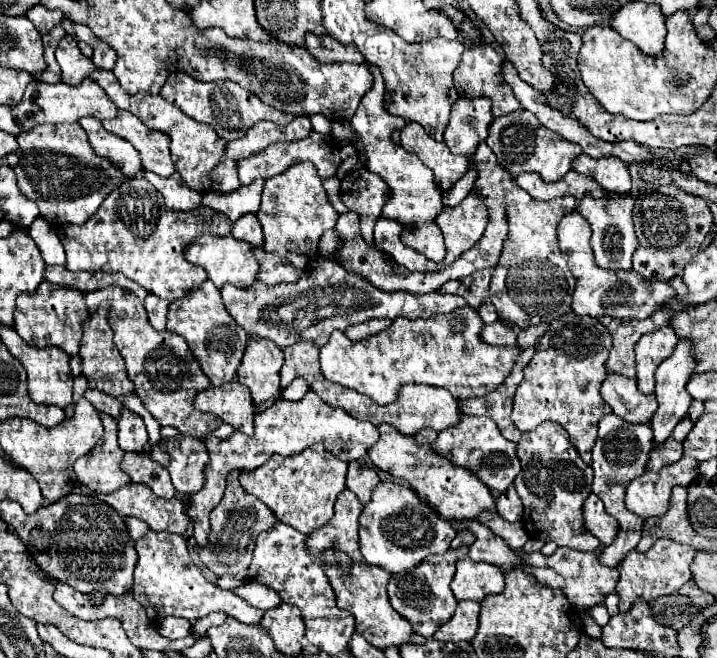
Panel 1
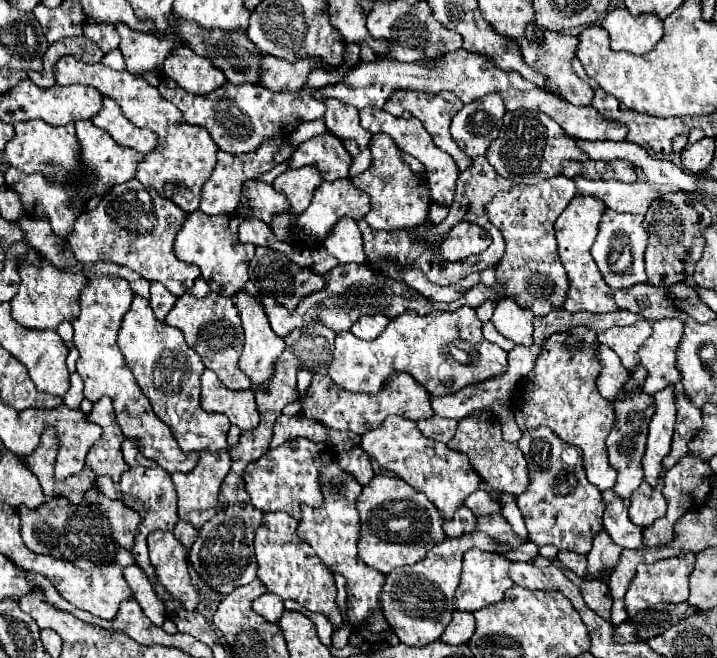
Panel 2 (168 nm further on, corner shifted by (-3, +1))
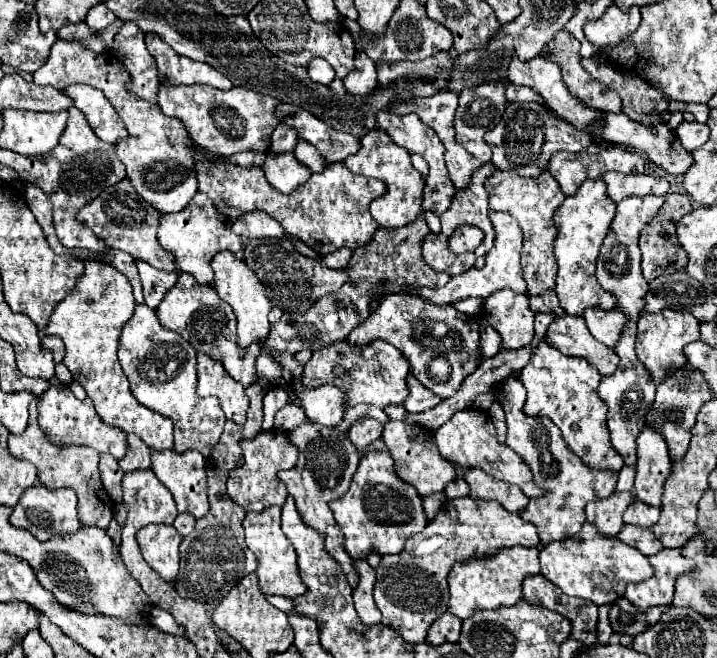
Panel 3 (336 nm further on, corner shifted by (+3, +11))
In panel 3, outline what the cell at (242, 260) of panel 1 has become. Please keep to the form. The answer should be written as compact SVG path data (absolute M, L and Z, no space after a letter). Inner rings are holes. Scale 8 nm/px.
M196 192L192 202L184 210L180 210L176 214L160 216L158 242L164 250L174 254L178 270L190 272L200 284L214 282L214 272L212 272L210 264L218 252L230 250L232 254L238 254L242 250L242 238L232 232L232 220L228 220L228 216L220 214L204 192Z

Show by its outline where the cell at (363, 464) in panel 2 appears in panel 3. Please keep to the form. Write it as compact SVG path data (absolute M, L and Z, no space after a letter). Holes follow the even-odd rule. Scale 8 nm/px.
M362 418L362 420L358 420L358 422L350 428L348 438L350 438L350 442L356 446L356 450L358 450L360 454L364 454L366 448L368 448L368 444L372 444L376 438L380 438L380 428L382 428L380 422L372 420L372 418Z

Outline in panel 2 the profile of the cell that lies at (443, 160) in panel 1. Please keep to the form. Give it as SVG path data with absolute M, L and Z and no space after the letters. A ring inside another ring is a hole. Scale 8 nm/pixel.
M366 107L360 110L360 126L366 128L368 132L376 134L376 132L384 132L388 136L394 138L394 142L410 156L418 158L424 166L426 166L426 176L428 176L428 190L430 190L430 198L432 202L440 204L440 206L450 206L452 204L452 198L454 198L454 186L456 186L456 180L458 180L458 166L456 162L452 162L452 158L440 150L430 134L426 132L426 128L422 126L422 122L418 118L394 118L390 114L386 114L382 109L375 109L372 107Z

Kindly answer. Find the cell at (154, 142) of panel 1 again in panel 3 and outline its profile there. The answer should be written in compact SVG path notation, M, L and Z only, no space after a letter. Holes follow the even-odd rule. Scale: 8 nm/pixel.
M76 84L76 86L68 86L64 92L72 96L74 106L84 112L86 120L90 122L92 130L100 140L116 144L128 136L124 122L120 120L108 98L98 88Z

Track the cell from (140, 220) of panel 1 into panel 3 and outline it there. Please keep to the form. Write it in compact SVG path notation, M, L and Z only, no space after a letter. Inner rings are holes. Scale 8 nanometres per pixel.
M124 178L124 180L104 188L104 192L100 192L100 196L96 196L96 200L86 204L76 214L76 220L80 224L88 226L94 232L94 236L100 242L104 242L106 248L116 248L116 250L128 252L134 260L144 260L158 270L178 274L176 258L170 256L170 252L166 252L164 248L160 248L158 238L156 238L160 216L162 216L162 212L156 210L152 204L146 204L146 200L142 200L138 196L132 182L128 182L128 178Z

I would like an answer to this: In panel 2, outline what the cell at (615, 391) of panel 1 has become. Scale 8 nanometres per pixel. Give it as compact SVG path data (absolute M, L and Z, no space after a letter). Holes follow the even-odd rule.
M606 344L598 346L598 360L600 360L600 376L596 378L596 386L600 390L600 394L614 402L616 398L622 398L622 384L628 382L630 372L622 366L620 358L616 356L616 352L612 352Z

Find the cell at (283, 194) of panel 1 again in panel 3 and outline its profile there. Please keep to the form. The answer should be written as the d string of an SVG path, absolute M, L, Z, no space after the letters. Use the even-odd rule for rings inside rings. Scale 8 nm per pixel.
M268 152L268 160L264 160L262 170L270 185L283 194L291 193L304 184L308 180L308 176L312 176L308 172L308 168L304 168L292 156L292 152L286 152L286 154Z

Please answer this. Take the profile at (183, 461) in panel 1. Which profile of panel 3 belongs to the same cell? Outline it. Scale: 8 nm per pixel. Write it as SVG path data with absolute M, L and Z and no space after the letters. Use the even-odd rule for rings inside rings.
M86 260L86 270L78 278L76 288L68 300L62 300L46 326L46 334L56 334L66 344L64 364L72 372L72 378L82 384L88 398L94 402L96 412L108 426L116 426L126 434L136 434L150 450L172 450L172 422L166 416L148 412L132 396L128 378L124 376L116 346L122 324L126 324L134 312L134 296L128 278L112 268L110 264L100 264L96 260Z

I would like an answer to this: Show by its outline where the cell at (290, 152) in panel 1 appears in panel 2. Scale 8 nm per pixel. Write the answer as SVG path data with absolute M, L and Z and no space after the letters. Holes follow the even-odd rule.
M330 132L302 142L300 148L290 158L290 168L314 166L324 176L326 182L348 178L350 164L352 156L344 150L342 142Z

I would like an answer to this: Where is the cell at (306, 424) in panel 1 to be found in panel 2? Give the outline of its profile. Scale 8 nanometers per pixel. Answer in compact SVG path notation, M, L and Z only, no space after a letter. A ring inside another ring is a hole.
M228 450L222 452L200 452L200 460L192 472L178 472L172 474L172 482L178 492L178 516L180 520L190 522L194 528L202 528L204 522L208 522L216 514L216 502L220 492L220 482L230 470L230 454Z

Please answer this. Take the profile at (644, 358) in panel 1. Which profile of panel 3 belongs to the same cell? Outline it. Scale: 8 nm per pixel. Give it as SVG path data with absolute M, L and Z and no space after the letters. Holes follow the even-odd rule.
M666 308L656 314L640 314L638 334L636 334L636 354L644 364L644 368L648 370L652 384L656 386L662 384L666 378L672 376L672 372L682 368L686 364L682 348L698 338L700 338L700 322L688 312Z

